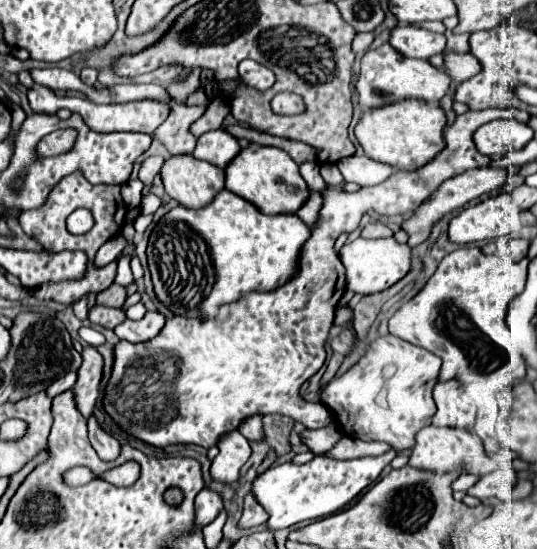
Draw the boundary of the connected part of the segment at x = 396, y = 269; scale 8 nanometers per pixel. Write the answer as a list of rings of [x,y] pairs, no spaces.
[[[356,238],[354,242],[348,242],[340,250],[340,258],[346,266],[346,288],[354,294],[376,294],[390,286],[394,286],[398,280],[402,280],[410,268],[412,268],[412,250],[408,244],[398,244],[394,238],[378,238],[378,240],[366,240]]]

